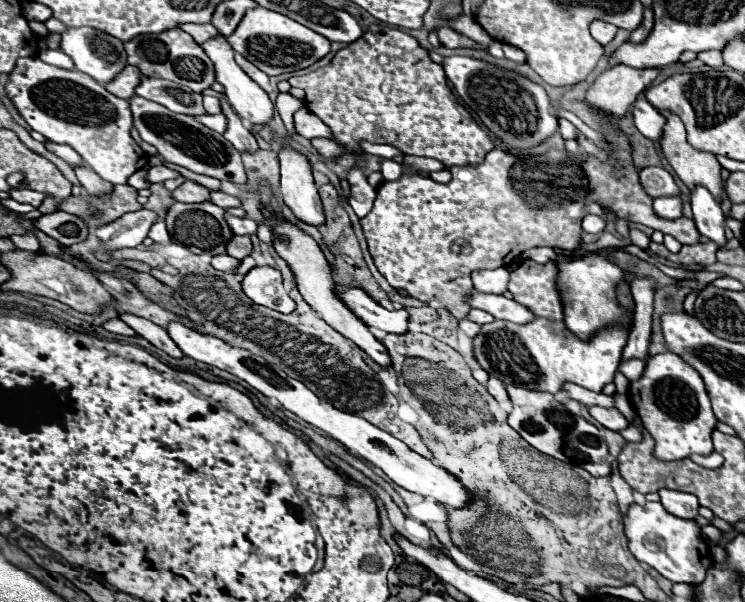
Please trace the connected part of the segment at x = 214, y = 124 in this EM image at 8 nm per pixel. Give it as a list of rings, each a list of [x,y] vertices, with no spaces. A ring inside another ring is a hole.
[[[202,114],[202,116],[196,116],[196,120],[208,128],[212,128],[214,132],[224,132],[226,130],[226,120],[222,114],[216,114],[216,116],[210,116],[210,114]]]

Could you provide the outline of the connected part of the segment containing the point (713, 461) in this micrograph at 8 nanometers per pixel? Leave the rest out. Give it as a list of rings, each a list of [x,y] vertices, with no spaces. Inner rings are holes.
[[[712,452],[712,454],[708,454],[708,456],[698,456],[698,454],[692,454],[690,458],[692,458],[696,464],[704,466],[704,468],[718,468],[718,466],[722,464],[722,456],[720,456],[718,452]]]

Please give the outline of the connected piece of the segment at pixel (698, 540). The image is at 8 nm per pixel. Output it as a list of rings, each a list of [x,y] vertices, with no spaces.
[[[646,502],[644,506],[632,504],[624,514],[624,534],[634,558],[646,562],[670,582],[700,584],[704,582],[706,570],[712,566],[712,556],[702,540],[700,528],[692,520],[672,518],[660,502]]]

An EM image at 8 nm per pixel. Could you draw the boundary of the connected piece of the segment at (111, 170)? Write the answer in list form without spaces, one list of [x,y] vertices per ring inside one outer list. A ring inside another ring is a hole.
[[[38,56],[18,58],[16,68],[8,74],[6,96],[32,130],[52,142],[72,146],[98,176],[114,186],[126,184],[136,170],[148,164],[148,154],[130,136],[128,100],[112,96],[102,84],[78,70],[50,66]]]

